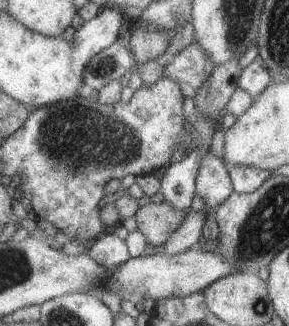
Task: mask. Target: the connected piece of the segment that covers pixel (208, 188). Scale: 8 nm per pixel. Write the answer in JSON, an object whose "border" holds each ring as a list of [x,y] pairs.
{"border":[[[207,152],[201,158],[195,178],[195,193],[202,197],[205,209],[214,210],[232,192],[233,185],[223,160]]]}

